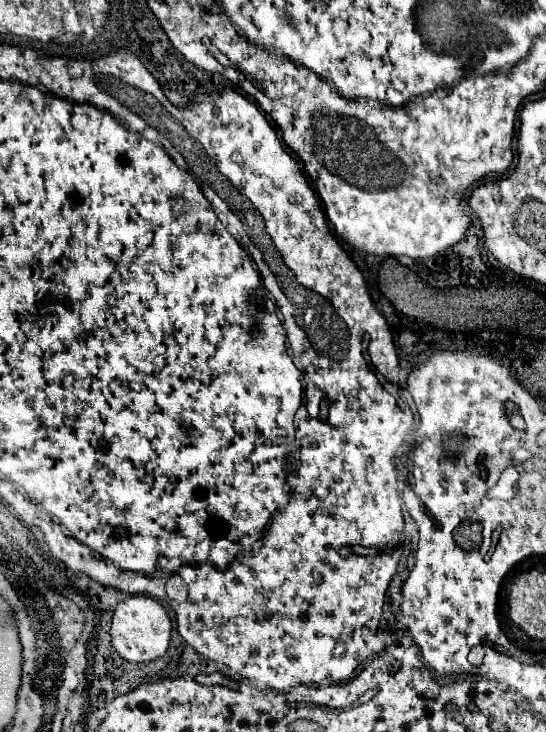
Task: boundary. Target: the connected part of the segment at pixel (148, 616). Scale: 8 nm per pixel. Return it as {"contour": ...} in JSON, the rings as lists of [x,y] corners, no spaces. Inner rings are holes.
{"contour":[[[132,596],[122,600],[112,616],[112,626],[110,626],[110,642],[112,648],[128,662],[146,662],[160,658],[170,644],[170,628],[172,622],[154,598],[150,596]]]}

